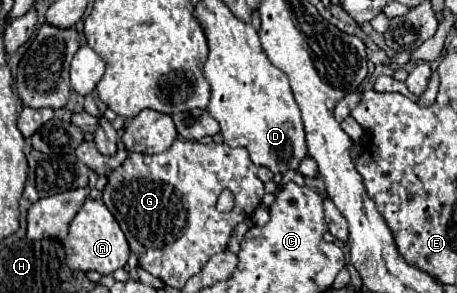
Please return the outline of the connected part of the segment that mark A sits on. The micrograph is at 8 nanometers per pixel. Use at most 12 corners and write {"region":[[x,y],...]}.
{"region":[[93,199],[63,241],[73,271],[113,275],[129,243]]}

